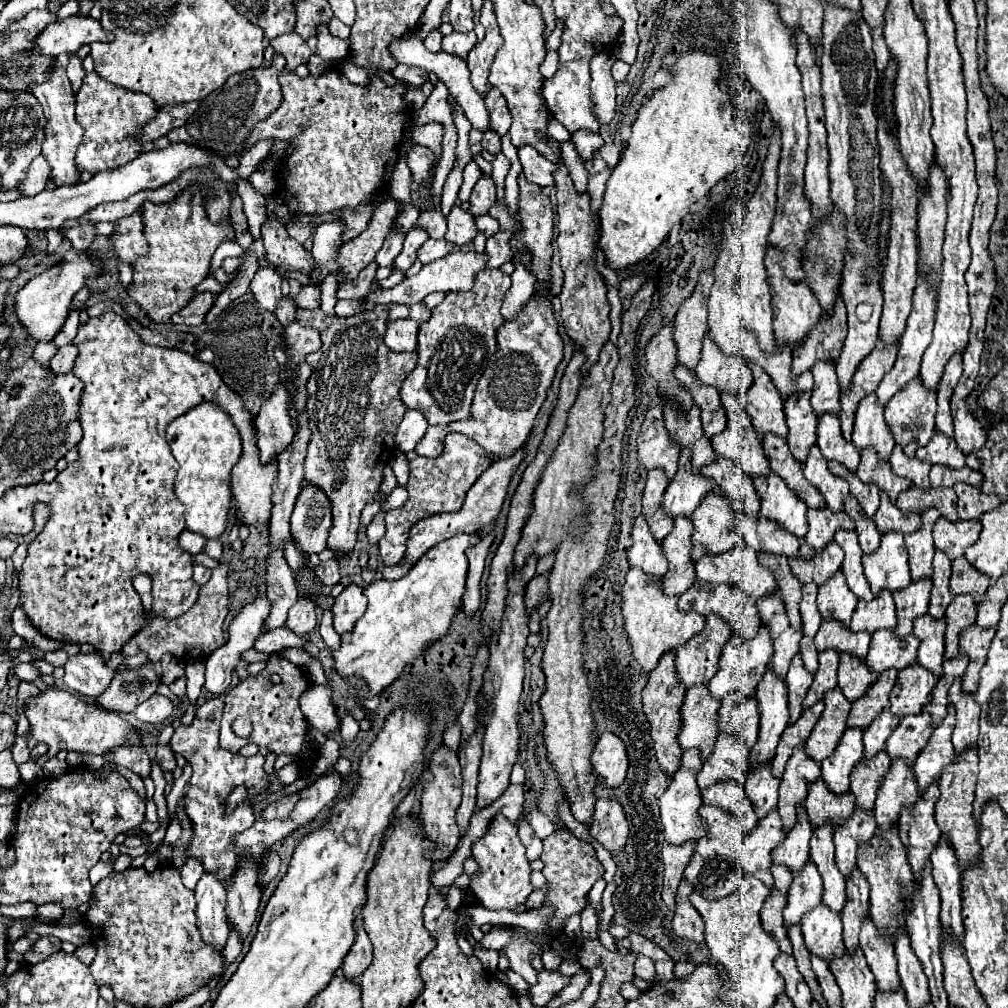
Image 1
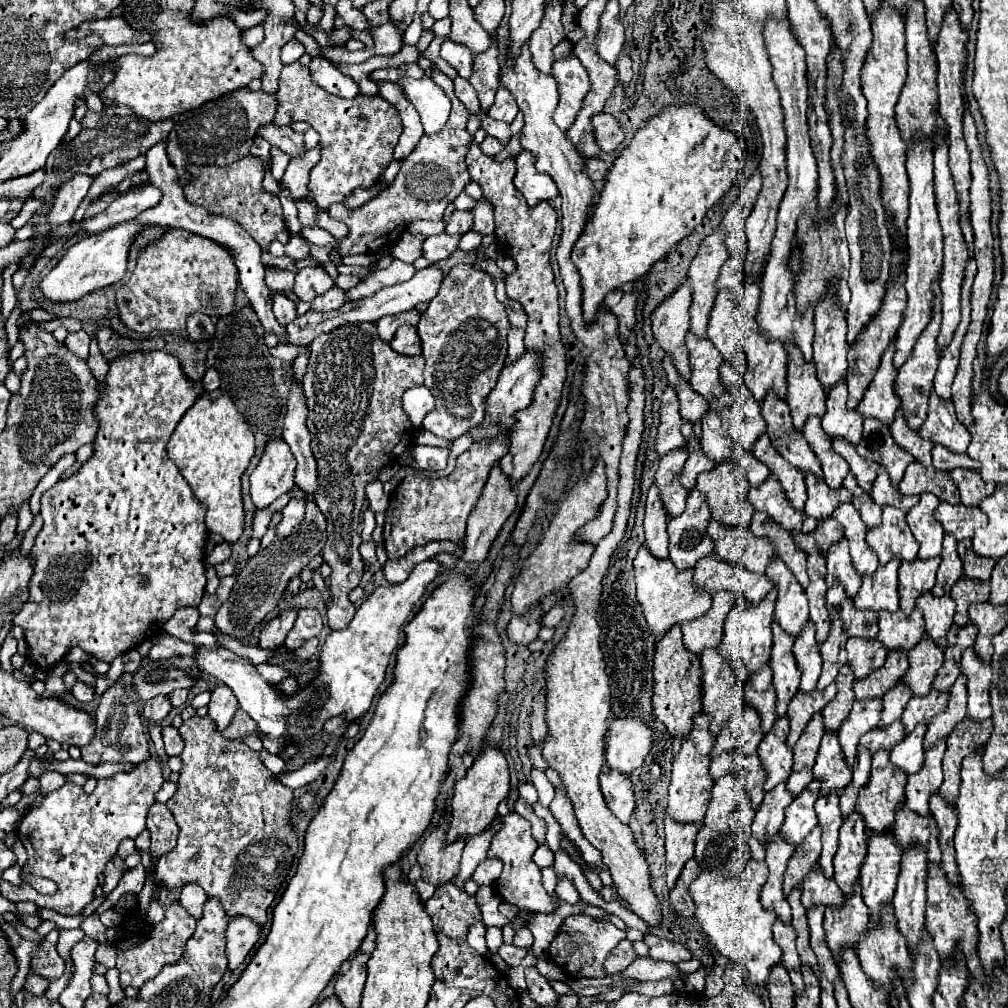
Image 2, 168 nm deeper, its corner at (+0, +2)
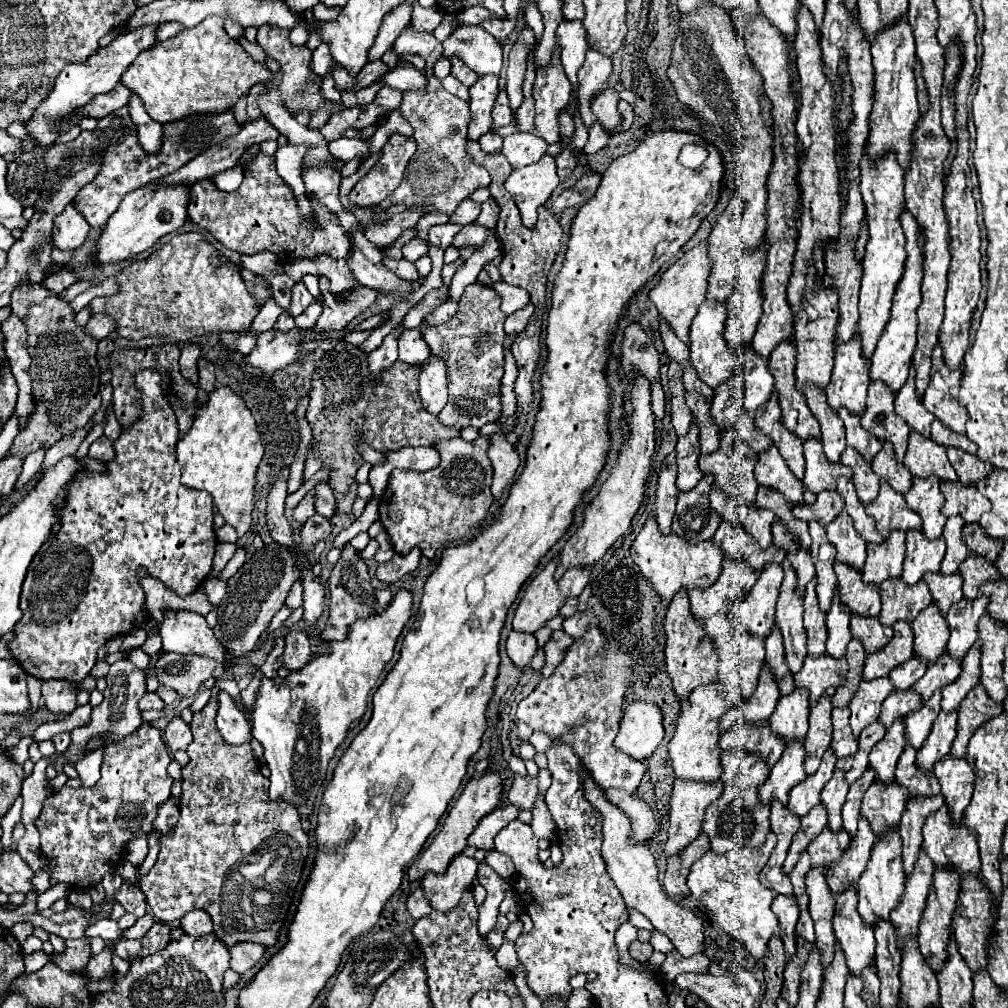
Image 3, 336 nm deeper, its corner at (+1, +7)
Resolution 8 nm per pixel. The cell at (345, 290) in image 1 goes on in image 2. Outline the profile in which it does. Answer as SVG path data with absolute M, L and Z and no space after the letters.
M333 287L321 297L313 299L311 311L333 311L333 309L339 309L343 303L345 303L345 291L341 291L339 287Z

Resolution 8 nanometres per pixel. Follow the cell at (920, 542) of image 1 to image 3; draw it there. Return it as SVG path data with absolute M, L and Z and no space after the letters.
M936 476L930 478L914 478L912 490L904 494L908 508L912 508L922 518L922 532L928 540L936 540L942 536L942 528L946 518L940 514L944 504L944 496L940 494L940 480Z

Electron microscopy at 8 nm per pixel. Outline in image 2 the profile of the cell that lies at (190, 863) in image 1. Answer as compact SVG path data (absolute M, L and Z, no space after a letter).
M185 885L185 889L181 889L181 905L189 911L189 915L193 915L193 919L201 919L203 917L203 905L205 905L205 895L203 889L199 885Z

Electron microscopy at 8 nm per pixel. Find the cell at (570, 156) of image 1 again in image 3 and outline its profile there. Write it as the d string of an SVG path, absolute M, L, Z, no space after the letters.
M594 122L594 124L590 126L590 136L588 136L588 142L586 142L586 146L584 146L584 154L594 154L594 152L598 152L600 148L606 146L606 142L608 142L606 130L604 130L598 122Z

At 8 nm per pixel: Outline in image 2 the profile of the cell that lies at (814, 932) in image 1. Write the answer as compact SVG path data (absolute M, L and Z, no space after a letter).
M815 863L815 867L805 875L801 891L803 891L801 901L803 901L805 909L811 909L817 903L827 905L827 907L843 905L841 889L837 887L837 883L833 879L823 875L823 869L819 863Z

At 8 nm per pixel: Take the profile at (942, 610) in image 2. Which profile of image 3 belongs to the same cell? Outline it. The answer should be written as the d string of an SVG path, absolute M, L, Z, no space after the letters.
M928 572L924 574L922 580L928 584L930 594L932 594L932 604L940 608L942 616L948 614L948 608L954 602L962 600L962 576L958 572L950 576L944 576L940 572L934 572L934 574Z

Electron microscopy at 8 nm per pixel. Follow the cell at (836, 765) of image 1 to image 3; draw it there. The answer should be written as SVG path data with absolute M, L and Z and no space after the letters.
M878 678L870 682L860 682L860 688L856 696L850 700L850 728L852 734L860 736L860 732L872 724L872 720L878 720L882 702L890 696L894 690L892 682L888 678Z

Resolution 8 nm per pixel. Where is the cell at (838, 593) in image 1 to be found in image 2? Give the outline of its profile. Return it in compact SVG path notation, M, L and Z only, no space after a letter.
M845 537L833 543L827 551L827 587L831 585L845 585L845 591L849 591L851 597L855 597L861 587L861 575L851 563Z

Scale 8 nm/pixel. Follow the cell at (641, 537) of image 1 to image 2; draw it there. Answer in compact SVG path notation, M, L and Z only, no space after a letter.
M653 483L647 495L647 511L645 511L645 545L649 547L649 551L659 557L659 559L667 559L669 557L669 535L667 535L667 511L665 505L661 505L663 501L659 499L659 491L657 485Z

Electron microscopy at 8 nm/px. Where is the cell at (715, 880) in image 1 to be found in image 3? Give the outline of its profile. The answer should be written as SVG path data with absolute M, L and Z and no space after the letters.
M740 748L722 754L722 768L724 768L722 774L724 792L718 800L714 800L706 808L706 816L702 822L702 832L710 840L710 850L716 854L724 854L740 846L758 848L770 832L770 822L768 822L770 806L760 804L758 800L758 788L768 778L768 768L760 756L752 756L748 752L742 752Z

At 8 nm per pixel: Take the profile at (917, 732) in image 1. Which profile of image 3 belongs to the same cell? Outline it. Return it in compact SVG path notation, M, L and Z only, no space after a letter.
M946 652L928 666L926 674L912 686L912 690L920 696L920 700L928 700L936 688L948 686L952 680L956 680L960 674L960 660L952 660Z

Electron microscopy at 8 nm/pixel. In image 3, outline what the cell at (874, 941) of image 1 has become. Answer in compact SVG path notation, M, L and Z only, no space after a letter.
M874 782L862 800L862 816L868 820L874 836L880 840L900 824L904 804L908 802L908 792L898 784L878 784Z

